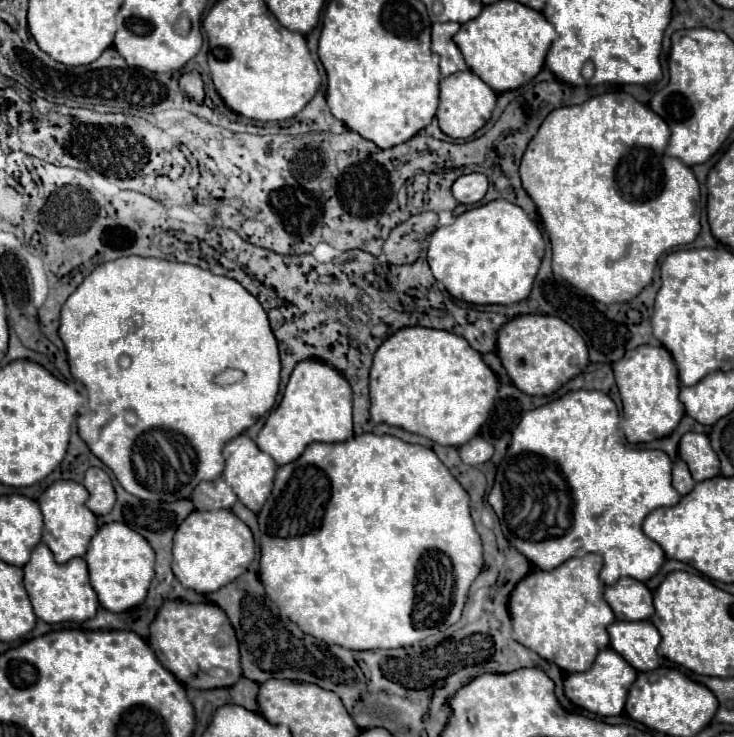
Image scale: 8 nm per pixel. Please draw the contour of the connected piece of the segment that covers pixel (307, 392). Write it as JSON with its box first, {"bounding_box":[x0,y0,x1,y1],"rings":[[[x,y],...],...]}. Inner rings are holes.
{"bounding_box":[256,359,352,465],"rings":[[[306,359],[296,365],[286,385],[280,407],[276,407],[262,431],[256,437],[256,445],[274,457],[278,465],[296,461],[304,449],[314,443],[342,443],[352,439],[352,389],[350,383],[328,363]]]}

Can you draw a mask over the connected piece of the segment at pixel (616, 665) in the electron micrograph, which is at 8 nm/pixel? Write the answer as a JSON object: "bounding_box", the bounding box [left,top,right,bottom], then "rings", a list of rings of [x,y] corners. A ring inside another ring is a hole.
{"bounding_box":[564,647,638,717],"rings":[[[608,647],[602,653],[598,653],[592,669],[588,669],[584,673],[566,675],[564,693],[574,705],[578,705],[578,707],[582,707],[582,709],[586,709],[590,713],[602,715],[602,717],[612,717],[612,715],[622,713],[628,689],[636,681],[636,677],[638,677],[636,669],[632,665],[628,665],[618,653],[614,653],[614,649]]]}

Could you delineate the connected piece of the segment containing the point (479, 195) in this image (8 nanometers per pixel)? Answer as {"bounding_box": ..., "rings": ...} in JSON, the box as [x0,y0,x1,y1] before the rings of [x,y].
{"bounding_box":[452,173,488,205],"rings":[[[470,173],[470,175],[462,175],[454,185],[452,185],[452,193],[456,197],[458,203],[464,205],[472,205],[484,199],[488,191],[488,179],[482,173]]]}

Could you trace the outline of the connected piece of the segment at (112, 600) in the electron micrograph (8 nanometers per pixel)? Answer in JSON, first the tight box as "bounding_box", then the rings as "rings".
{"bounding_box":[84,523,154,613],"rings":[[[108,523],[100,527],[90,541],[84,561],[90,571],[90,585],[96,591],[98,601],[104,609],[112,613],[122,613],[140,605],[146,599],[150,583],[154,579],[154,549],[140,533],[136,533],[128,525]]]}

